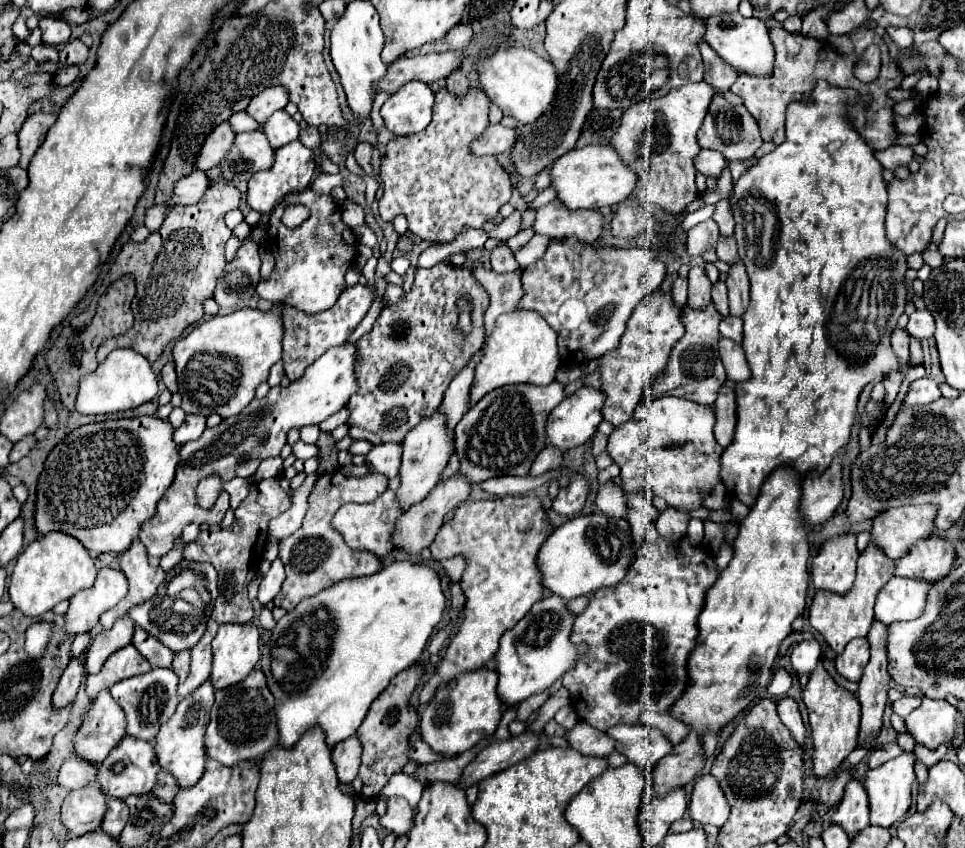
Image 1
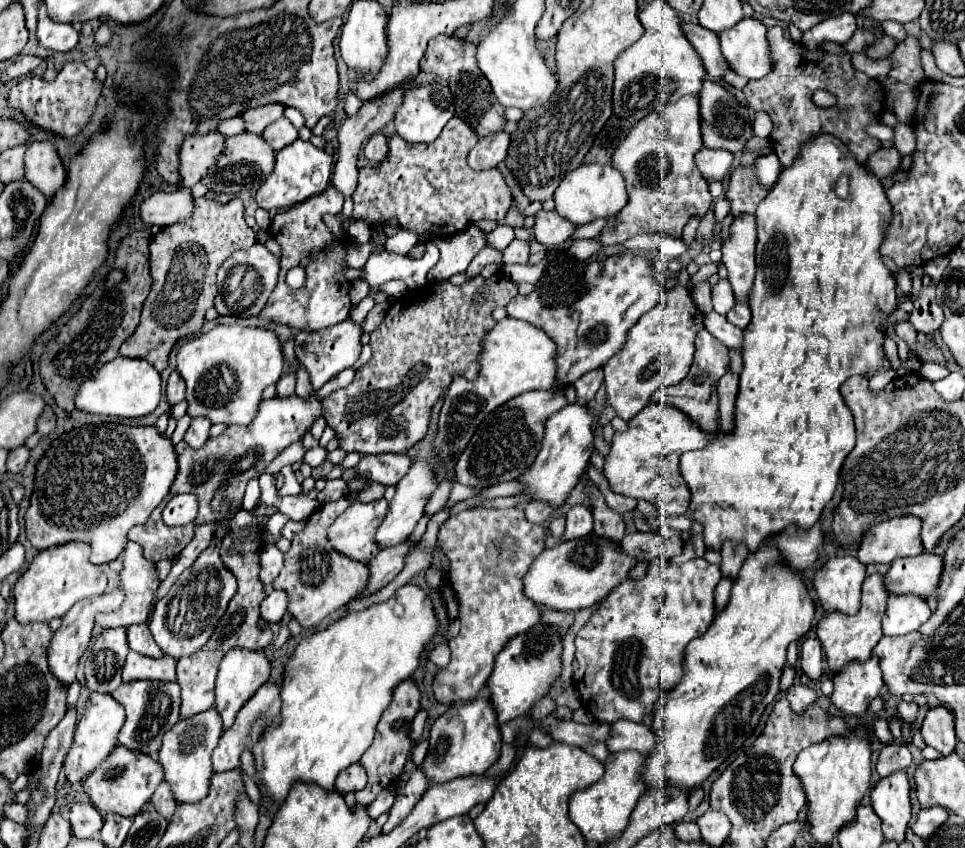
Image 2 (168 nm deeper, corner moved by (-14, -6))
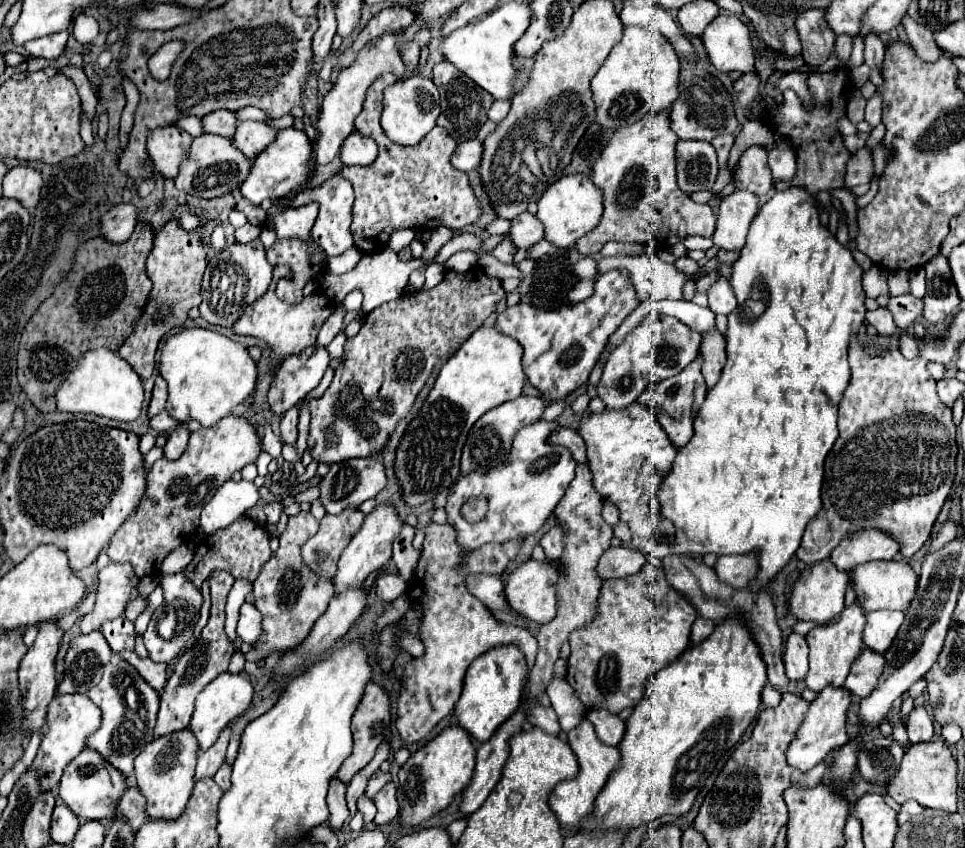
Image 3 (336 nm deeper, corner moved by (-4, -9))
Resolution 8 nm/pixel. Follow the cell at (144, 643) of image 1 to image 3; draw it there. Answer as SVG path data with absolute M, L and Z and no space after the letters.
M126 617L108 621L108 623L102 625L102 635L106 637L106 641L108 641L108 645L112 647L114 653L120 653L120 651L134 651L132 631L134 631L134 623L128 621Z

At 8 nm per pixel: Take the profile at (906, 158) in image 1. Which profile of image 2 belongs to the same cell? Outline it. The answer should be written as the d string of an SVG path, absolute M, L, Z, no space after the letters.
M880 148L880 152L874 152L866 162L866 168L880 180L892 176L898 166L900 166L900 154L894 148Z

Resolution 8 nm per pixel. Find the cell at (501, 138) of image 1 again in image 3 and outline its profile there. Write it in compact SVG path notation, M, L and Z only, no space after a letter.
M478 139L458 143L458 147L452 155L452 165L460 171L472 171L472 169L480 167L482 153L484 153L484 143Z

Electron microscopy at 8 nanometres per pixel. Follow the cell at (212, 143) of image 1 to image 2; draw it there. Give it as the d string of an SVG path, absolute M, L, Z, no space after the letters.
M208 132L206 136L190 134L180 148L180 178L182 186L194 186L206 170L214 164L216 156L224 148L224 136L220 132Z

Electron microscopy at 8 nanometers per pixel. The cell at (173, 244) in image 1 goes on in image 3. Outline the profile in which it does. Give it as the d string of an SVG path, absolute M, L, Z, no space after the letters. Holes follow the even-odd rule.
M184 203L176 209L174 217L160 231L154 233L152 251L146 259L146 273L152 279L152 293L148 295L142 317L134 325L132 335L118 349L118 355L126 359L142 379L148 379L154 371L154 355L162 335L174 327L182 327L188 319L188 311L200 305L200 281L206 269L206 255L208 255L208 245L204 243L202 237L206 225L208 225L206 213L190 203ZM182 213L194 213L200 221L198 227L190 231L184 229L180 223Z

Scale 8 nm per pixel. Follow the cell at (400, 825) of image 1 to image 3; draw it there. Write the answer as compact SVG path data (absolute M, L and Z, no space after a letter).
M390 781L390 783L386 783L386 787L374 797L374 803L376 803L376 809L378 809L378 813L376 813L376 817L374 817L374 825L386 825L386 823L390 823L392 819L396 819L398 817L398 807L400 807L400 803L398 803L398 795L396 795L396 785Z

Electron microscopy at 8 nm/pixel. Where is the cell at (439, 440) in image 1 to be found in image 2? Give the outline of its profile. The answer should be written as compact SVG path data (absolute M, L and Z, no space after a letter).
M430 460L426 462L414 462L414 466L410 468L410 472L398 482L396 486L396 494L392 498L392 502L388 502L388 512L382 520L382 524L378 526L378 532L374 536L374 542L378 542L378 548L390 548L396 546L404 540L408 540L408 536L412 534L416 522L422 518L424 514L424 506L430 498L430 494L436 490L436 478L434 478L434 464Z

